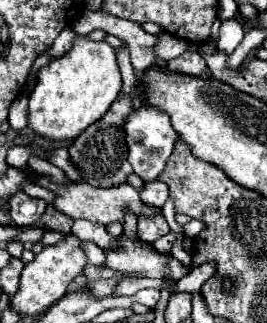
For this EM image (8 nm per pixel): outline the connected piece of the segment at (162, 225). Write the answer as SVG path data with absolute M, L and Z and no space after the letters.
M157 215L157 217L151 217L151 219L139 217L139 237L143 237L143 241L153 243L167 233L169 233L169 225L167 225L163 215Z

